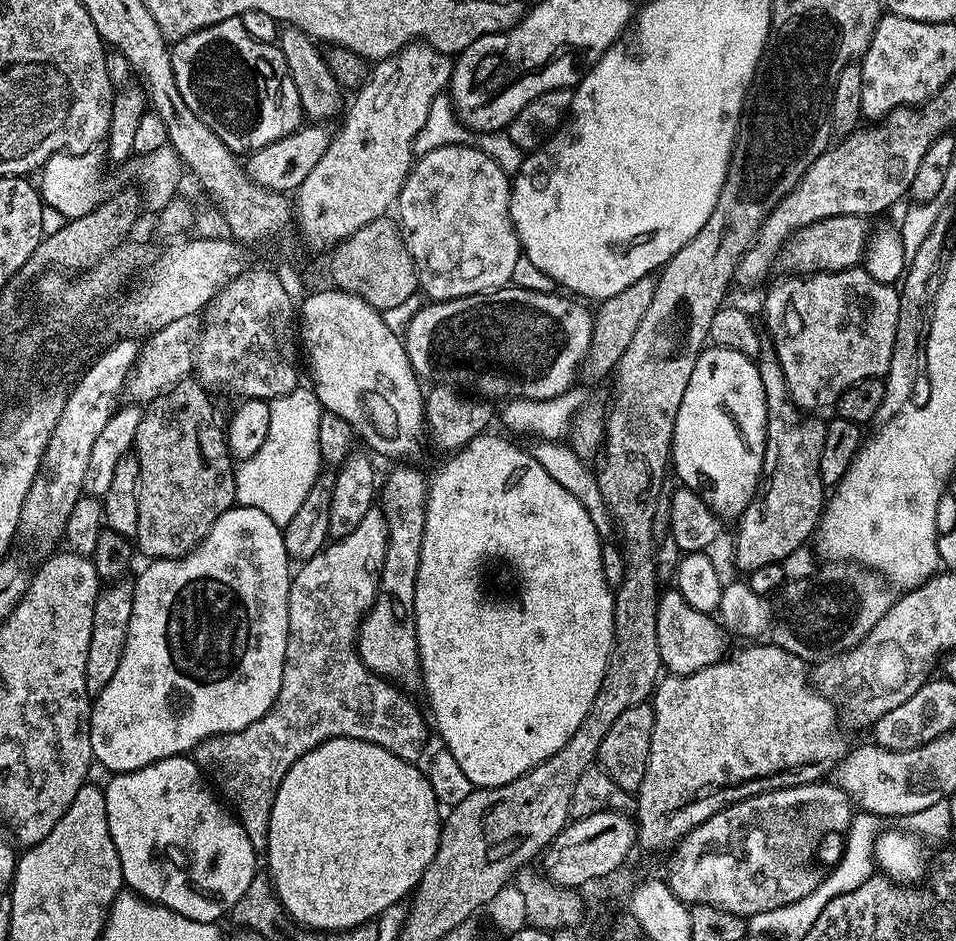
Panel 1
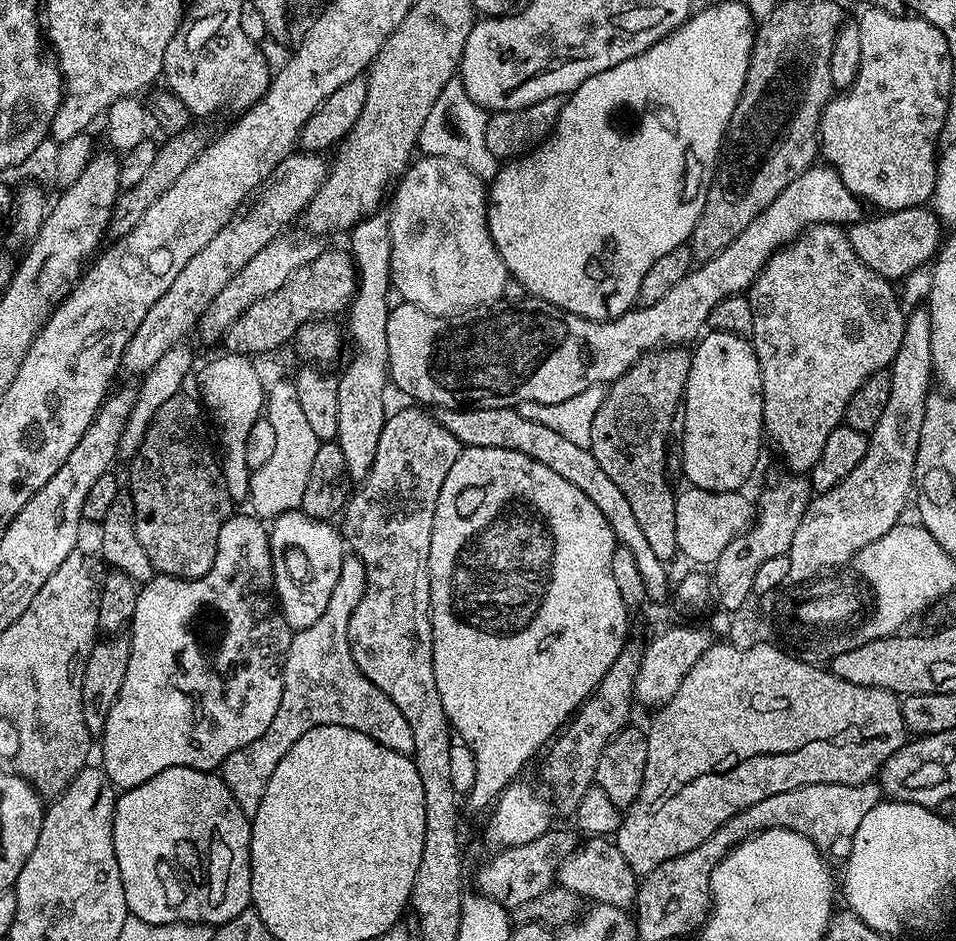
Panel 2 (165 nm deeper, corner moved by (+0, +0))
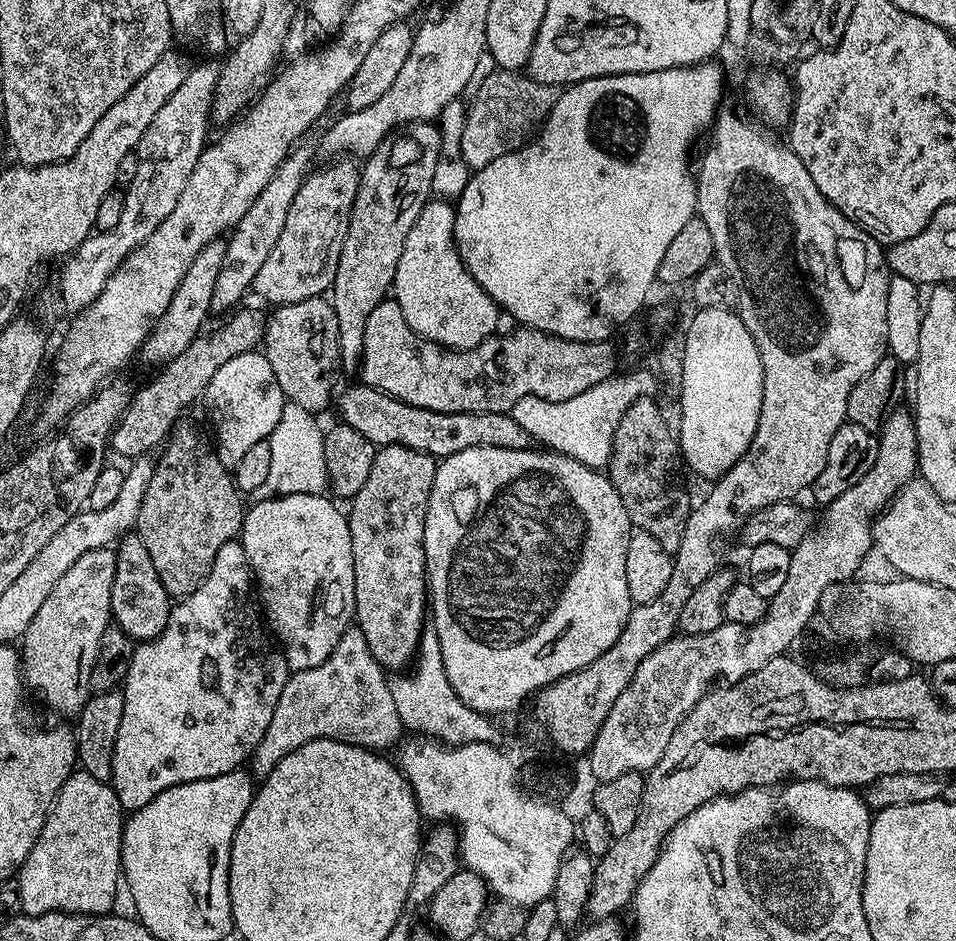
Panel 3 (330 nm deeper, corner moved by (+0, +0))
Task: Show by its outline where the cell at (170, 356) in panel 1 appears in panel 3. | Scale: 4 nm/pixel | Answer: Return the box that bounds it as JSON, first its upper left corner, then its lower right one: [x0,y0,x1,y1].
[252,158,361,306]

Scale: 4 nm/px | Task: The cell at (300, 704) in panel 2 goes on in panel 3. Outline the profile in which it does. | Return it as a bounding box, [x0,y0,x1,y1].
[251,626,402,776]

